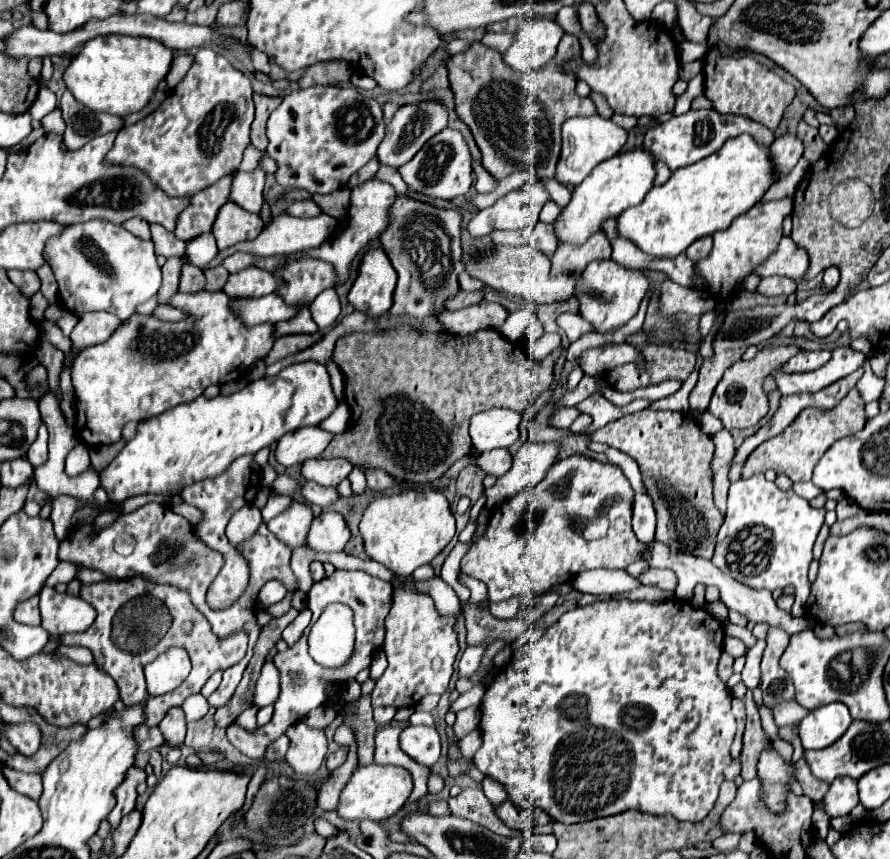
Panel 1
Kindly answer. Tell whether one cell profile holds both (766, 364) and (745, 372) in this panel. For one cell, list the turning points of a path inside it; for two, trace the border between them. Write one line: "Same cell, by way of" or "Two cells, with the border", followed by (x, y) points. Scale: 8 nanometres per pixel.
Same cell, by way of (756, 366)

